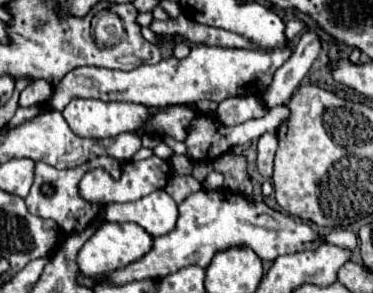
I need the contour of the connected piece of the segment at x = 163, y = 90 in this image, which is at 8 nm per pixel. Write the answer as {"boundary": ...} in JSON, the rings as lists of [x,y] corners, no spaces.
{"boundary":[[[194,45],[190,55],[184,59],[168,57],[154,65],[140,65],[132,71],[112,71],[98,67],[76,67],[68,71],[48,101],[50,109],[62,111],[72,99],[100,99],[100,101],[128,101],[146,107],[166,107],[172,103],[198,103],[202,99],[222,101],[236,95],[256,95],[264,93],[264,87],[272,81],[274,71],[284,65],[292,51],[272,51],[264,53],[258,49],[224,49]]]}

